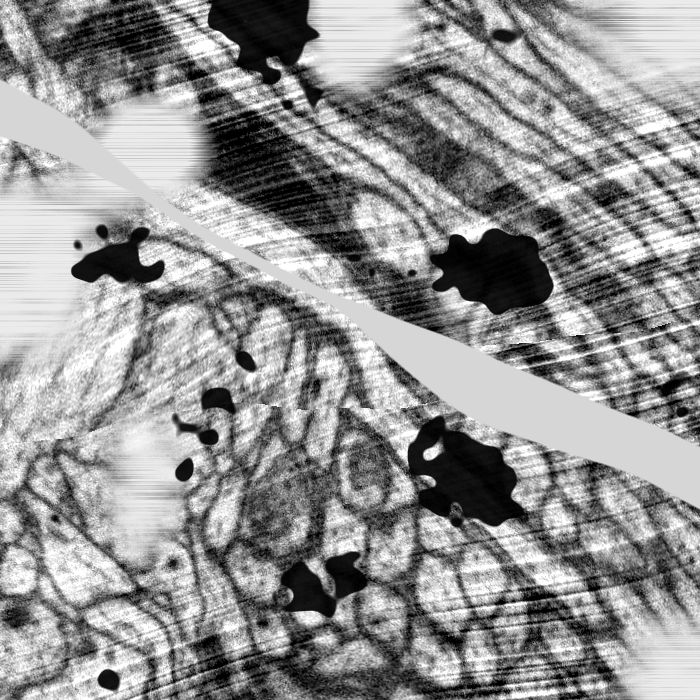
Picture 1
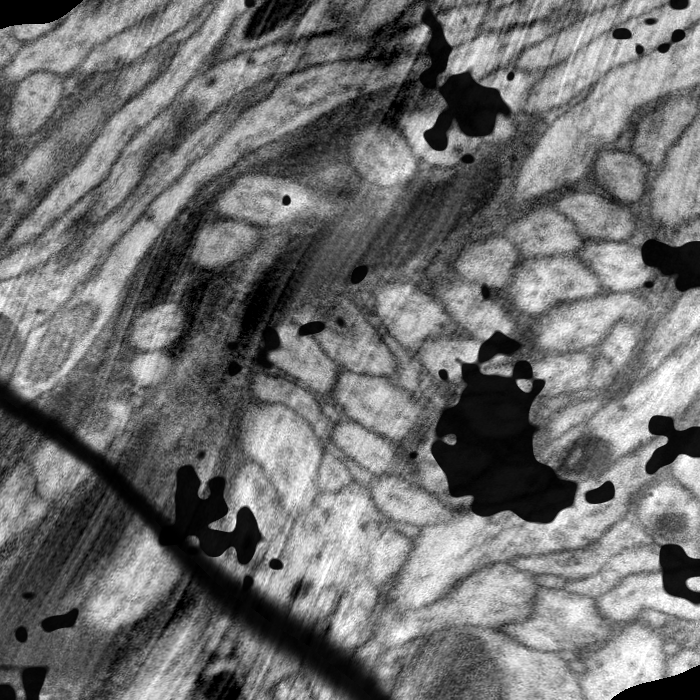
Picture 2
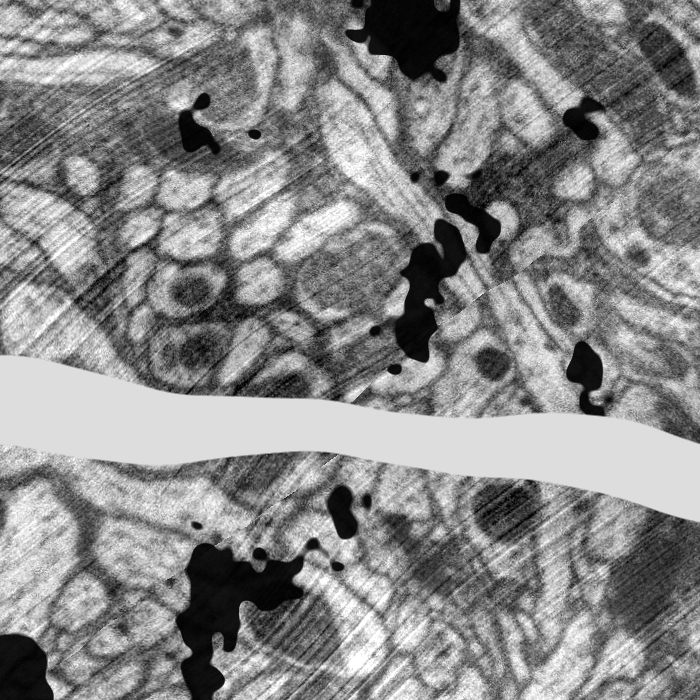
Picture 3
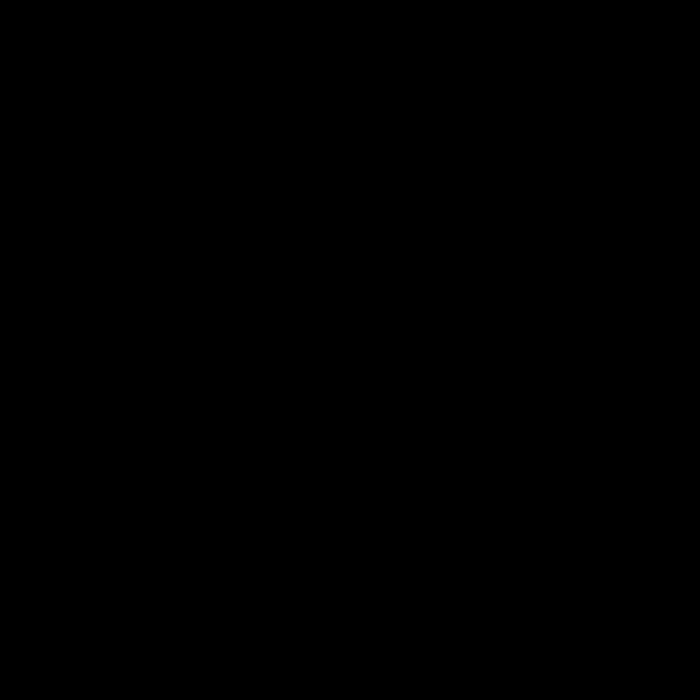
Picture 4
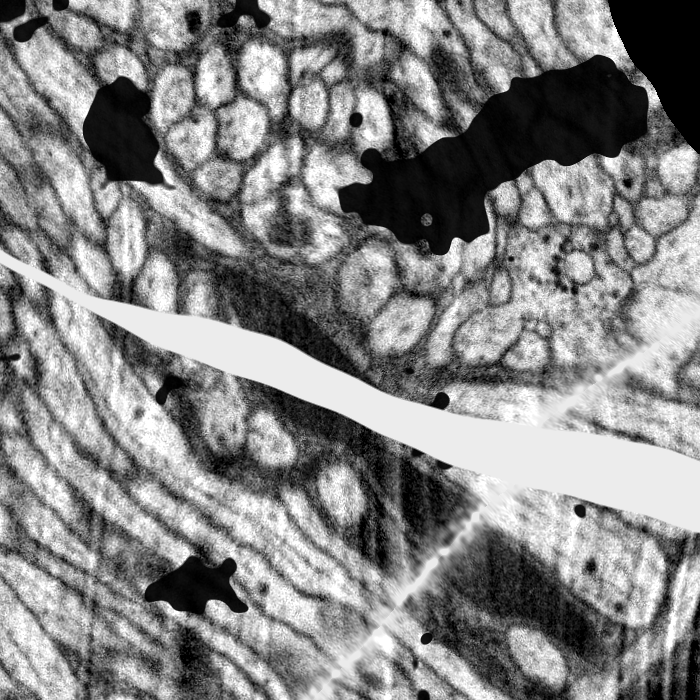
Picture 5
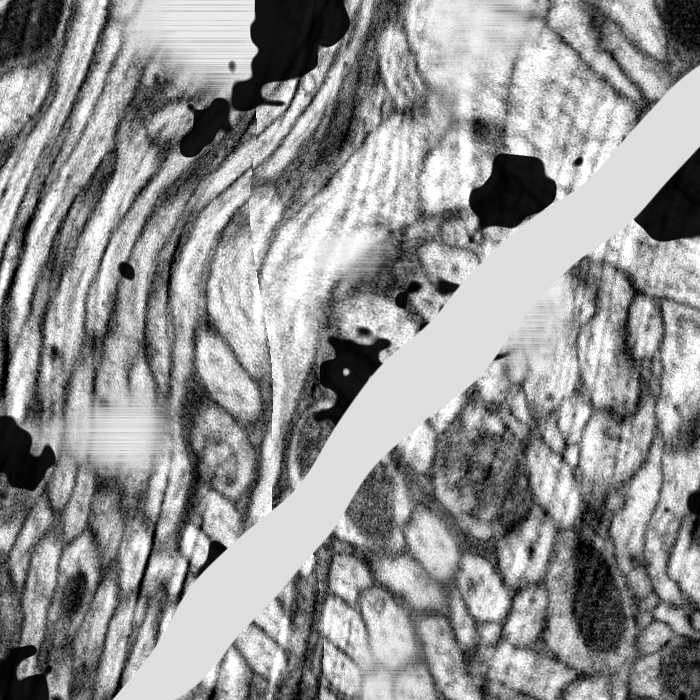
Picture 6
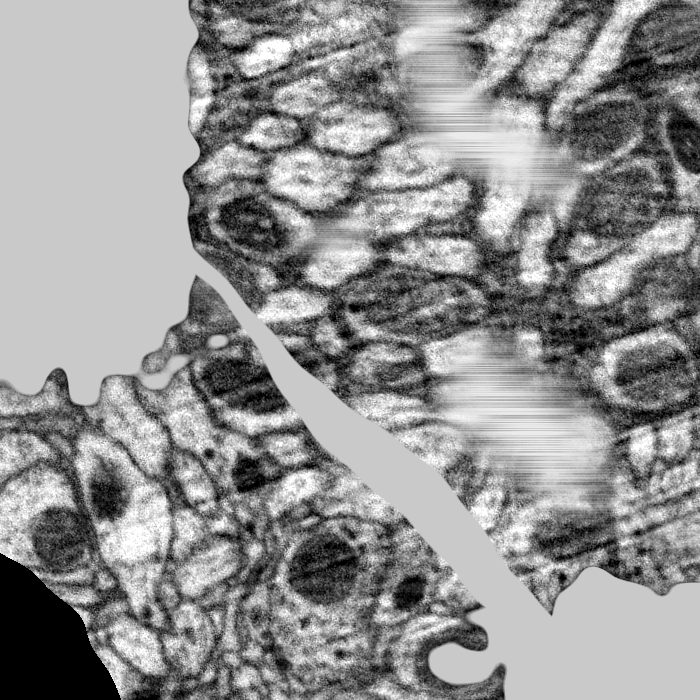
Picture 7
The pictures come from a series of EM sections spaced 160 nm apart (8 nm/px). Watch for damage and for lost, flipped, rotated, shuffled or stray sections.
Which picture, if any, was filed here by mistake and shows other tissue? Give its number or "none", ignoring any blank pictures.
none

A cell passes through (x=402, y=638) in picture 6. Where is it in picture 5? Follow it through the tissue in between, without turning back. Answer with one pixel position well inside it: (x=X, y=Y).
(x=242, y=121)

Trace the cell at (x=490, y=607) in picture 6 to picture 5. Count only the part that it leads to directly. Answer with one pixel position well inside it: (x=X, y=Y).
(x=373, y=129)

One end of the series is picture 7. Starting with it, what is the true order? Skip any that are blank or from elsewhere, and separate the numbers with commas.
7, 3, 2, 5, 1, 6

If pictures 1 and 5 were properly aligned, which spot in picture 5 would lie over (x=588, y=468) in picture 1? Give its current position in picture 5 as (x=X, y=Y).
(x=79, y=229)

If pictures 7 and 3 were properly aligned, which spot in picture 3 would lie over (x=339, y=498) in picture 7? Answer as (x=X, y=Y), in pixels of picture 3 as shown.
(x=468, y=392)

